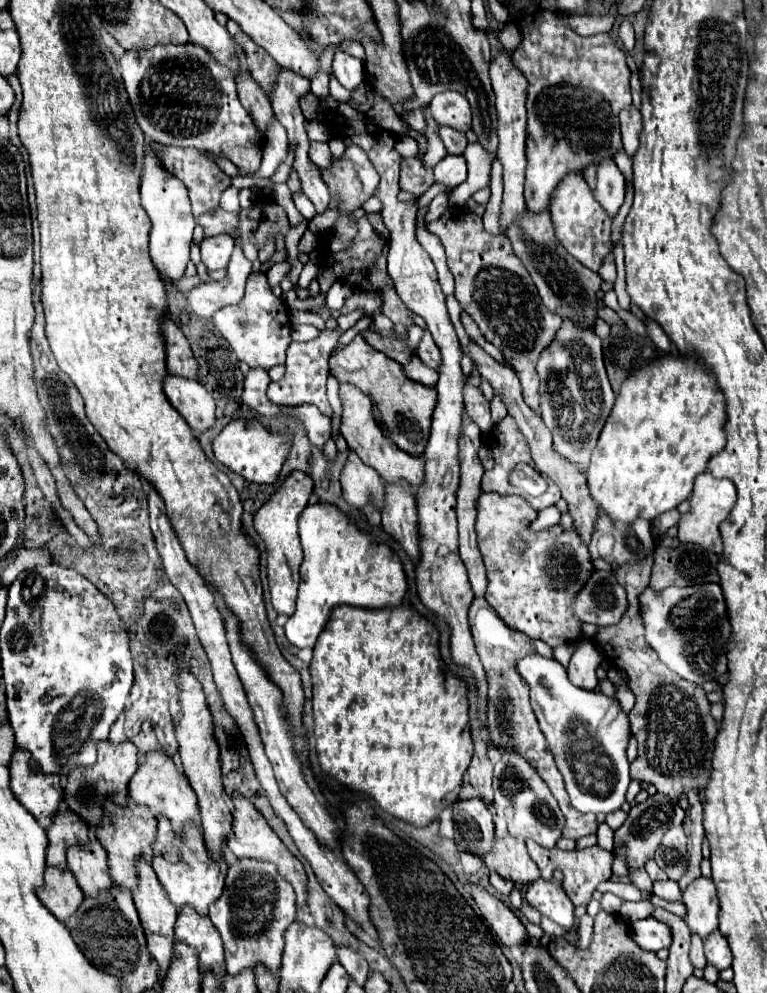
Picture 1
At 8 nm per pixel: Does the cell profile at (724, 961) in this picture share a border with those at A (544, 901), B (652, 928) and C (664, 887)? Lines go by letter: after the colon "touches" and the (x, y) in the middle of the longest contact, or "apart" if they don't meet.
A: apart
B: apart
C: apart

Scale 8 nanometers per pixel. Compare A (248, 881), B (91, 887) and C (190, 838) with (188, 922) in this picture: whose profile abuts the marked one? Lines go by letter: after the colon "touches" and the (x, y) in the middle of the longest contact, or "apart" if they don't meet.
A: touches (221, 942)
B: apart
C: touches (193, 909)

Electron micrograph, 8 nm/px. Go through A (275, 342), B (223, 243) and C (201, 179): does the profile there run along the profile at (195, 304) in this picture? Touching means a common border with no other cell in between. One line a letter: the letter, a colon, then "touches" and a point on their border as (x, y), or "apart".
A: touches (236, 302)
B: touches (230, 260)
C: apart

